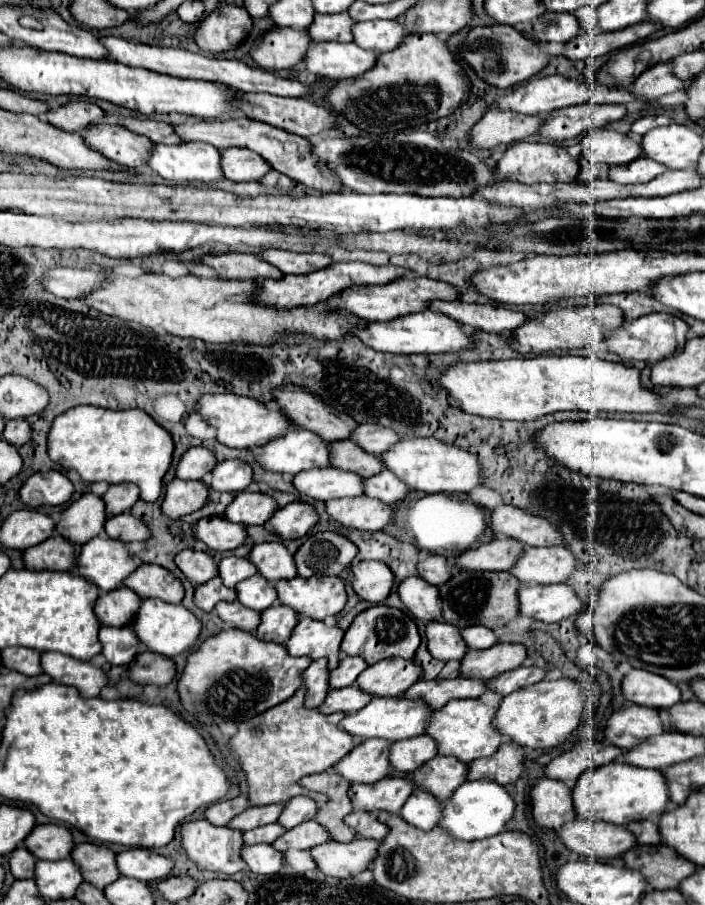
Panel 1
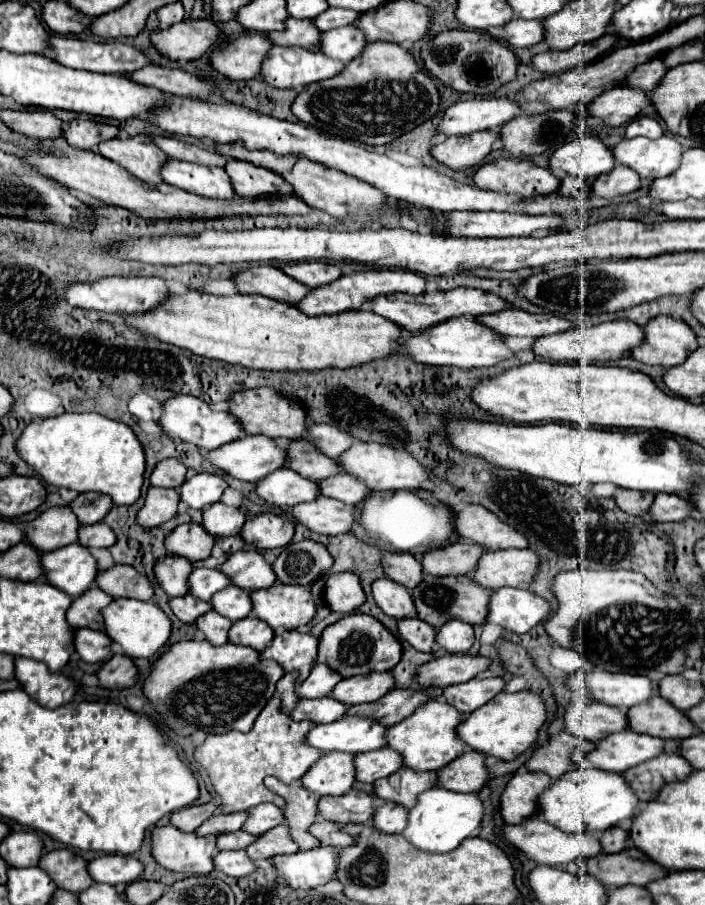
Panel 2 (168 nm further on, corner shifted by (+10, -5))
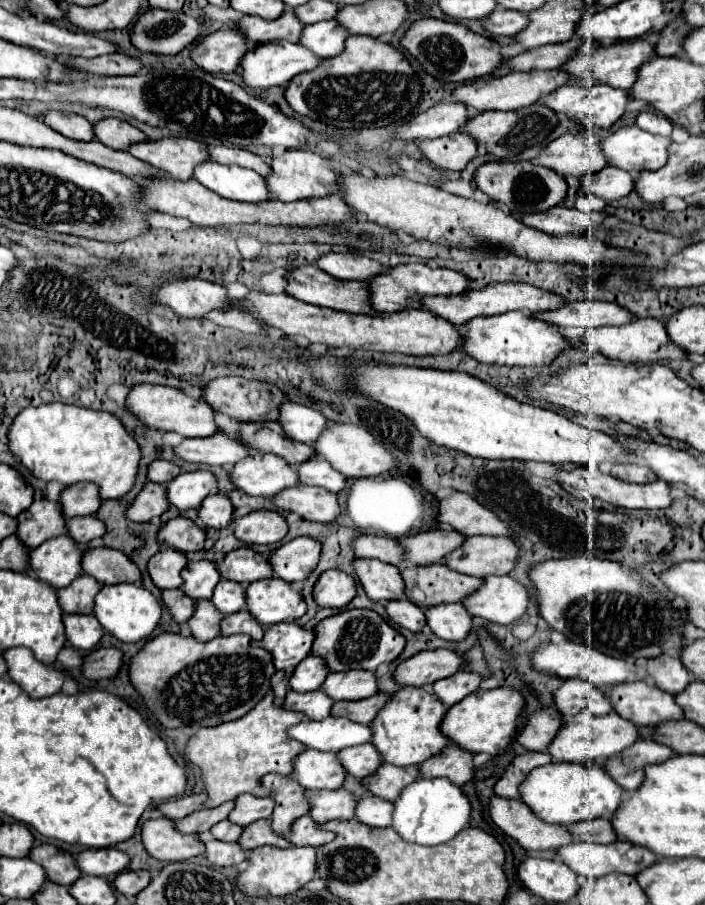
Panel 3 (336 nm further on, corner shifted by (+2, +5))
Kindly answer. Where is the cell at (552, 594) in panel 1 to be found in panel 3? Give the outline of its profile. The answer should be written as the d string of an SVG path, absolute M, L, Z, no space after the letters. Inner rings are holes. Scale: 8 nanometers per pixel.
M486 576L484 584L462 600L472 614L496 624L512 624L528 606L528 592L510 576Z

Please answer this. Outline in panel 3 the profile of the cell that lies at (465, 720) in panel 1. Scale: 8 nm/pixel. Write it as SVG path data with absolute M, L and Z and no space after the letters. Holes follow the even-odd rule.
M400 688L372 720L370 742L380 752L382 762L396 766L418 766L420 762L428 760L430 754L438 754L444 746L448 746L448 738L440 732L440 722L446 710L448 706L440 704L440 700L424 688Z

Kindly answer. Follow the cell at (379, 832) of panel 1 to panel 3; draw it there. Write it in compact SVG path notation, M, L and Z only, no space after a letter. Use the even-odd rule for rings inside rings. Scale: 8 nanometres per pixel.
M300 816L292 828L290 828L290 836L284 836L286 840L292 842L292 846L322 846L324 842L332 840L332 832L324 832L320 830L320 826L316 822L312 822L312 818Z

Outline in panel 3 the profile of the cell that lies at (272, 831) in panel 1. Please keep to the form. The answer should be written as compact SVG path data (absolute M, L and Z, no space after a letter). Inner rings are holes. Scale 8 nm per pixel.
M222 820L222 822L218 822L218 824L214 824L210 828L212 836L216 840L222 840L222 842L236 842L238 836L240 836L240 830L242 830L242 826L236 826L236 824L228 822L228 820Z

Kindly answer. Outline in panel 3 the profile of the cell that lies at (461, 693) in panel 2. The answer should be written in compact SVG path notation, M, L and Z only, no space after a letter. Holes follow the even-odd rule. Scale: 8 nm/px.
M456 672L444 680L438 680L432 684L432 692L434 696L446 704L446 706L454 706L458 704L464 696L472 694L474 690L478 690L480 686L480 676L474 672Z

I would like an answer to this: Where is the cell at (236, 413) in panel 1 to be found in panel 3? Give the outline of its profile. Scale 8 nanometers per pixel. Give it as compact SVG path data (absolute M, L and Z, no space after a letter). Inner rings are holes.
M152 384L132 386L126 396L126 410L132 412L140 422L144 422L150 428L164 430L164 432L176 432L184 438L192 438L192 436L202 438L202 436L212 436L216 432L214 410L206 402L190 398L170 386L152 386Z

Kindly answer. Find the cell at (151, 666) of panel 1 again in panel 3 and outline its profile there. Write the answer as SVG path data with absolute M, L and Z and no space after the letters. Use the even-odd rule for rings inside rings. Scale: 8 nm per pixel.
M96 648L84 658L82 674L88 680L112 678L122 666L122 652L118 648Z

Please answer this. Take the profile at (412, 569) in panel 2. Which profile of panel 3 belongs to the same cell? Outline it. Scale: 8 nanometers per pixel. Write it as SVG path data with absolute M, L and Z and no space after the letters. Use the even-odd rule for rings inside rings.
M360 534L352 540L352 552L358 558L378 558L382 562L400 566L404 564L404 552L394 538Z

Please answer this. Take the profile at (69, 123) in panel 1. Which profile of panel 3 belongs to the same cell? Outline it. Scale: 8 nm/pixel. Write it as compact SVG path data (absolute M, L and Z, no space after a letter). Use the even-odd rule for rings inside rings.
M104 118L94 126L96 140L112 150L128 150L132 144L146 142L148 136L120 118Z

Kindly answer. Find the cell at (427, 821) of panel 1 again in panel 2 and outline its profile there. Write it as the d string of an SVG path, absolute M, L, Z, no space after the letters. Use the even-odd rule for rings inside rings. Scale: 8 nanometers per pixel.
M386 802L384 806L380 806L376 810L376 816L374 816L374 826L382 832L388 832L388 834L400 834L404 832L408 824L408 810L400 804L392 804L392 802Z

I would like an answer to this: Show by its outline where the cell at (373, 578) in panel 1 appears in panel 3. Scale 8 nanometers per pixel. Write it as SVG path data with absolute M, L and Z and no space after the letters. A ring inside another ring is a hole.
M326 570L314 584L312 596L322 608L344 608L356 594L354 578L340 570Z

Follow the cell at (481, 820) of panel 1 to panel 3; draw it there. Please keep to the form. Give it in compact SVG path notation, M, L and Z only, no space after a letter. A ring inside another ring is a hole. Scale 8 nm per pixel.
M418 778L406 786L400 796L394 800L392 828L406 840L422 846L436 846L452 840L460 830L468 826L470 820L470 802L462 790L448 782L446 778Z

